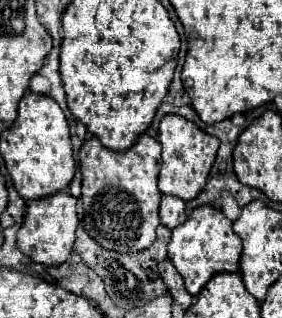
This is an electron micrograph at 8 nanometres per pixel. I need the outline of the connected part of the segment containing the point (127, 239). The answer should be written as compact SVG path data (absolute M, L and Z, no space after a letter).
M143 133L127 151L111 151L101 145L97 137L89 137L79 151L81 165L81 203L83 227L103 247L129 253L149 247L155 239L159 225L159 199L157 187L161 163L161 145L155 137Z

